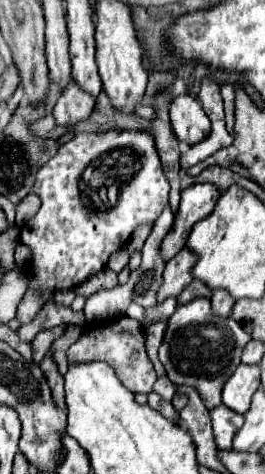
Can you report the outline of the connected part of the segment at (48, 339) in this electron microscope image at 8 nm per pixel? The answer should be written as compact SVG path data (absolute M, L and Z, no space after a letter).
M60 325L60 327L56 327L56 329L50 329L50 331L40 333L40 335L34 339L34 343L32 343L32 349L34 349L34 355L32 355L32 357L34 357L34 361L40 363L42 357L48 353L50 345L52 345L58 337L62 337L68 329L70 329L70 325Z

